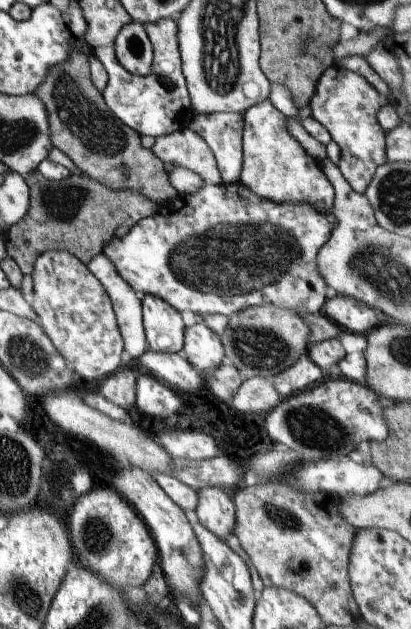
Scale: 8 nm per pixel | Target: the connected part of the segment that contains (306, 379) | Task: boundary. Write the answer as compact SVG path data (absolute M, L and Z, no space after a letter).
M304 352L292 366L283 369L272 381L278 394L285 399L293 394L312 388L325 378L325 372L314 364L307 352Z

